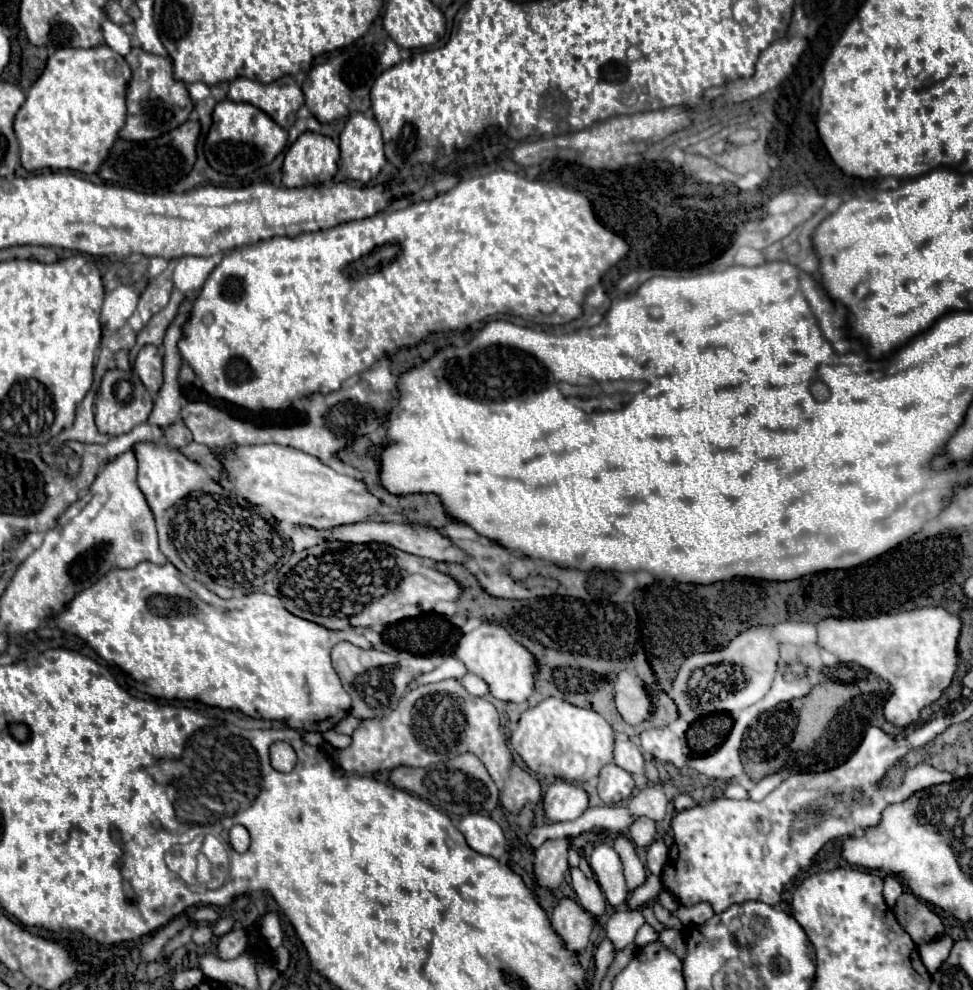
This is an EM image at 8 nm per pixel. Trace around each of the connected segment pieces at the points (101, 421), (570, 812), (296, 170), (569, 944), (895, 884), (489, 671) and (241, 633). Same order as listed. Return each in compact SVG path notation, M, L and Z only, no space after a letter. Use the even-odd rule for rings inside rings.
M112 368L104 374L102 384L100 384L102 396L96 400L96 426L100 434L110 434L110 436L120 436L128 434L134 426L142 424L148 420L152 412L152 398L140 378L134 372L124 372L118 368Z
M556 782L544 794L544 810L552 822L576 820L588 808L588 794L580 784Z
M304 132L284 156L282 184L286 188L328 184L336 176L338 156L340 150L332 138Z
M562 900L552 914L552 928L560 936L566 950L582 956L592 932L592 916L586 914L574 900Z
M886 876L886 880L884 880L884 900L888 902L890 908L896 904L900 894L902 894L902 884L894 876Z
M482 622L482 626L476 630L464 634L456 654L466 664L468 672L484 678L490 686L492 696L502 702L524 702L534 692L538 662L534 654L528 648L520 646L500 624Z
M142 562L136 568L130 570L110 570L104 578L100 578L100 582L96 582L96 586L90 586L88 590L80 592L70 604L68 610L64 610L62 614L56 616L56 626L80 636L82 640L86 640L106 662L120 666L124 672L128 672L136 682L144 684L150 688L150 696L154 698L162 698L162 700L202 700L210 706L220 706L220 708L230 708L230 710L240 710L246 716L252 718L264 718L264 720L280 720L284 718L288 722L290 728L298 730L298 732L326 732L330 728L334 728L342 718L348 716L350 706L352 706L352 698L350 694L342 688L342 682L336 674L336 670L332 668L330 662L330 650L334 644L348 640L360 648L372 648L372 644L358 634L354 628L352 630L328 630L316 622L308 622L304 618L296 618L294 614L288 614L288 610L284 610L284 602L280 602L278 596L270 596L264 592L252 592L246 596L234 596L234 598L220 598L214 592L210 592L204 584L196 582L194 578L184 578L170 562L164 566L156 566L152 562Z

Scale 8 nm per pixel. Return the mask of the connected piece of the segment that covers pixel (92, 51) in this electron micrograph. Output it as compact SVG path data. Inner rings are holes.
M108 46L98 48L60 48L56 50L46 64L42 76L28 90L26 102L16 114L14 132L18 138L22 166L30 173L44 168L53 170L73 170L94 174L100 170L104 158L108 158L110 148L114 146L120 128L126 118L126 84L132 72L126 60L110 50Z

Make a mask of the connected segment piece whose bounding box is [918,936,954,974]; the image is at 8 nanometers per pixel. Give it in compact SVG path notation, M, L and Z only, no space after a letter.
M940 936L938 940L918 948L918 954L920 954L920 958L922 958L922 962L930 974L934 974L940 968L944 958L948 958L952 944L954 944L954 940L950 936Z

